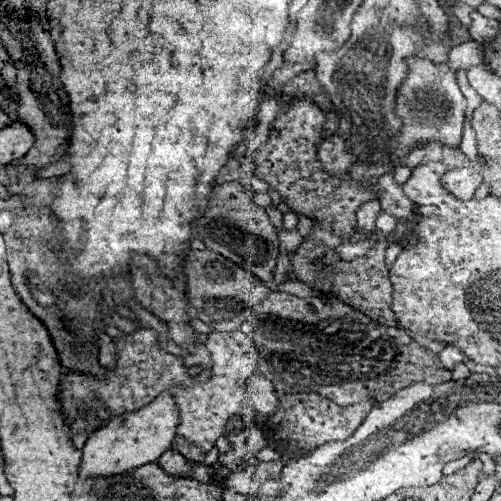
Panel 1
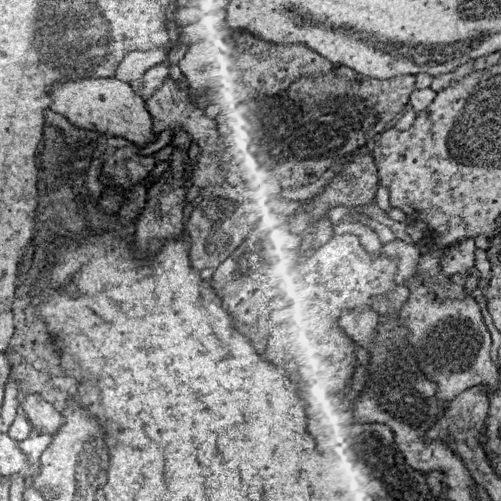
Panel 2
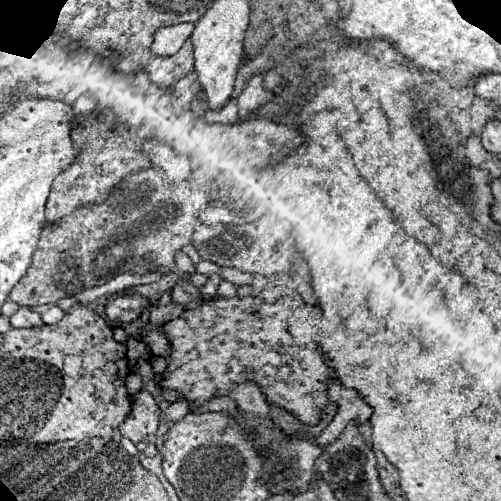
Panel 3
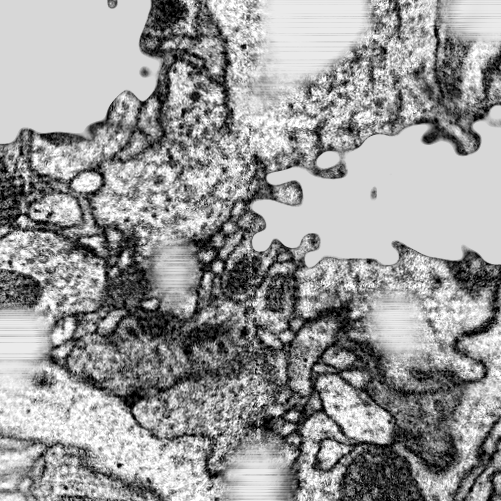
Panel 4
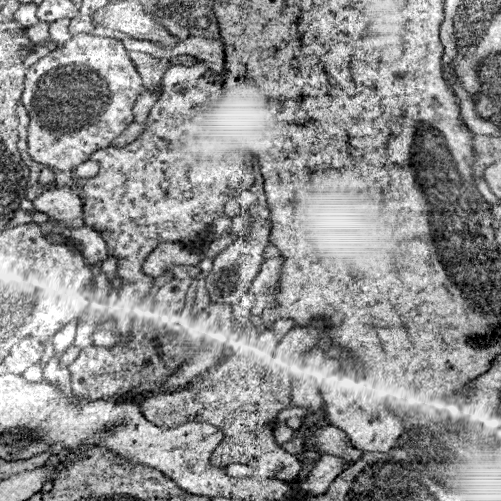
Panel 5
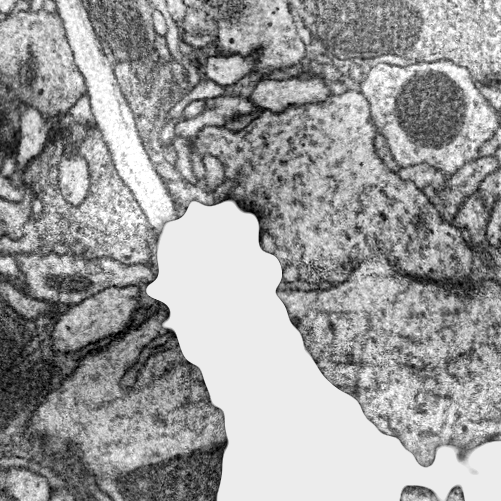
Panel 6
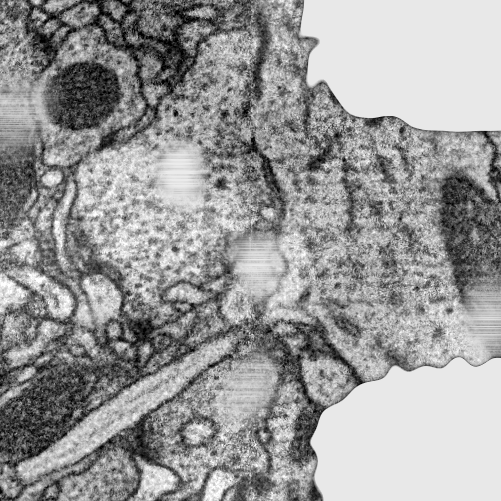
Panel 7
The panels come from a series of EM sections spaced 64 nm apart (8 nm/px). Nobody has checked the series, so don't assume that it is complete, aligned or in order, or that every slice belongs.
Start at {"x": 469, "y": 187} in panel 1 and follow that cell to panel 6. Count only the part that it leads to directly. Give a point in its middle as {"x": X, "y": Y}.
{"x": 274, "y": 95}

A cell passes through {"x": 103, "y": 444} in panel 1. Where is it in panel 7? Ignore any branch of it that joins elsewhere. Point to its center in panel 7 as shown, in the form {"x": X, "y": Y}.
{"x": 330, "y": 385}

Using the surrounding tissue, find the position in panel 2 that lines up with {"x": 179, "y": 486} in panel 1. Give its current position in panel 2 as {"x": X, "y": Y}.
{"x": 132, "y": 46}

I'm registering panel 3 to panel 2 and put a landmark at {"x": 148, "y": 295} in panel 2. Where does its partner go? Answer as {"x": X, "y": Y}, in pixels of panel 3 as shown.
{"x": 348, "y": 176}

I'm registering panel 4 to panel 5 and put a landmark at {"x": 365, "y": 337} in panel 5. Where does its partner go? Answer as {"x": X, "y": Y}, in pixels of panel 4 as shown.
{"x": 369, "y": 340}

